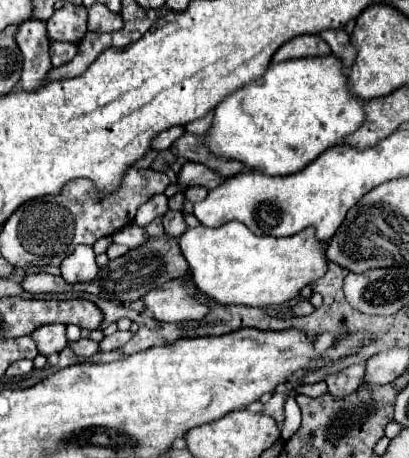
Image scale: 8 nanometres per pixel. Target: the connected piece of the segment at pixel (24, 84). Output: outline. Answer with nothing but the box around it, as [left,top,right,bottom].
[17,20,53,92]

